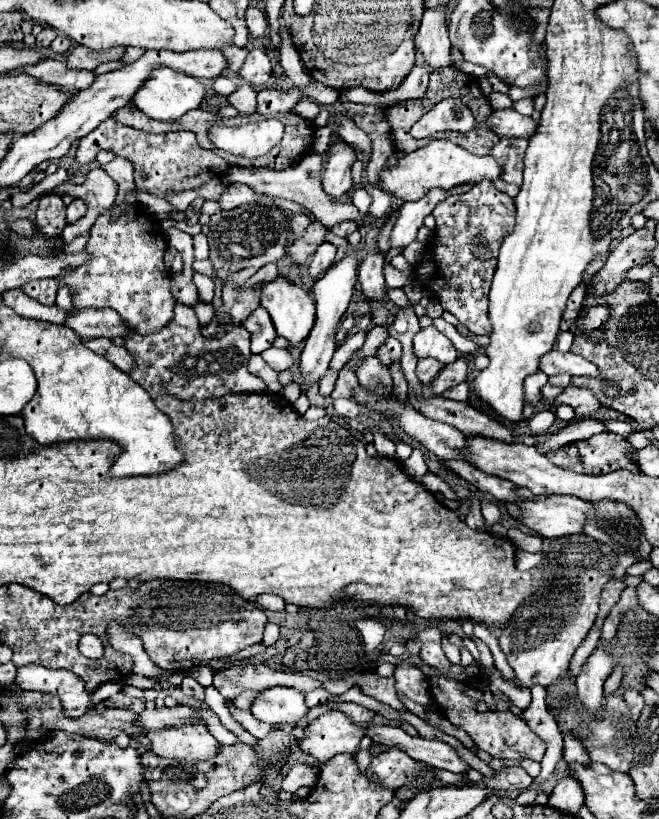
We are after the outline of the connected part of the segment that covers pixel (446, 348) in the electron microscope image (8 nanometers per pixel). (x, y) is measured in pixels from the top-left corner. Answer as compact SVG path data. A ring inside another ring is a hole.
M436 326L422 328L414 336L414 354L416 358L436 358L442 364L450 364L458 358L458 352L452 342Z

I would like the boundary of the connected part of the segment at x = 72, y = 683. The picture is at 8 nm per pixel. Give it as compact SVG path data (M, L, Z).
M38 664L22 666L18 668L16 684L22 690L40 690L40 692L58 694L70 718L82 716L90 706L90 692L86 690L84 680L78 680L74 672L68 672L64 668L52 670Z

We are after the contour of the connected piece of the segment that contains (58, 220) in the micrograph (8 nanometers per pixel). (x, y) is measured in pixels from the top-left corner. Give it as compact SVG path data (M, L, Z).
M52 192L52 194L40 196L34 226L36 226L36 232L44 236L60 236L62 228L66 226L66 206L60 194Z

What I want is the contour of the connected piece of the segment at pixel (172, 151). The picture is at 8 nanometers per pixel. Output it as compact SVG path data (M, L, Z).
M112 118L104 120L98 128L86 134L76 150L76 160L80 164L94 162L100 150L110 150L116 156L122 156L134 166L134 182L136 190L148 192L158 198L166 198L168 194L178 194L184 190L198 190L214 176L222 176L230 166L228 162L212 150L202 150L192 132L168 132L168 134L148 134L136 128L124 126Z

